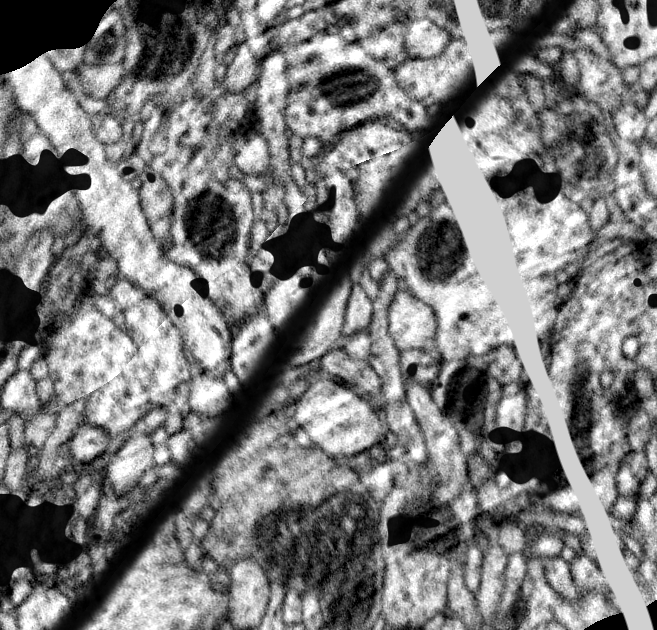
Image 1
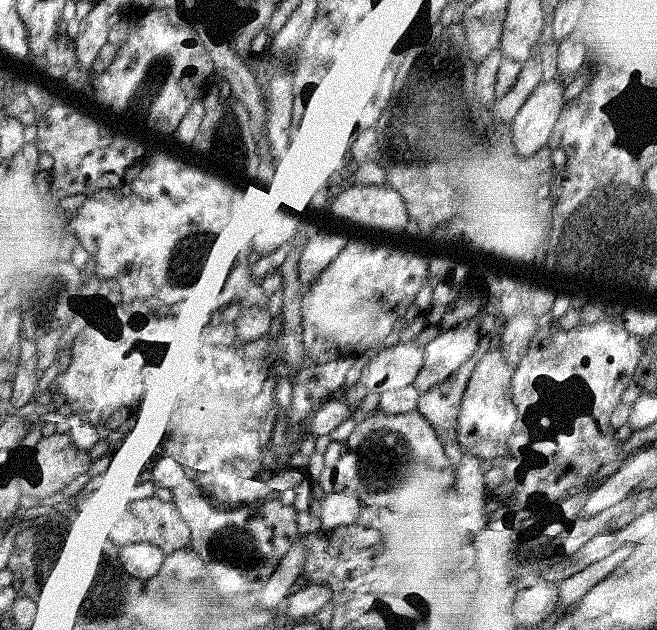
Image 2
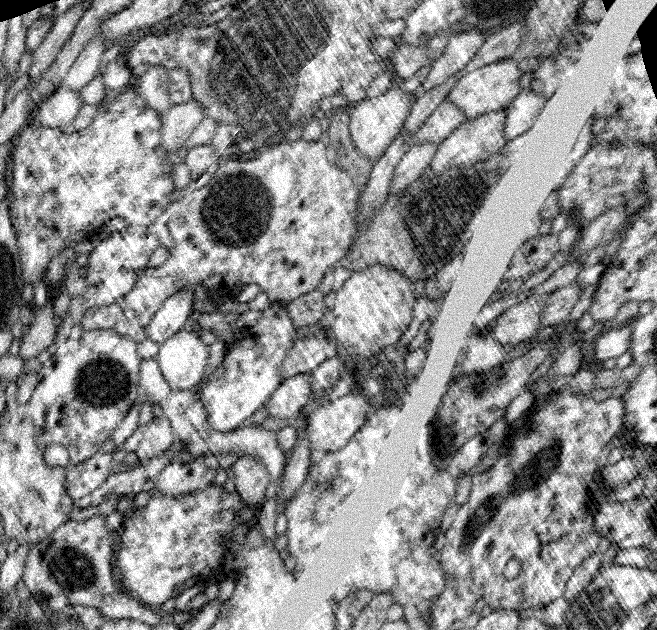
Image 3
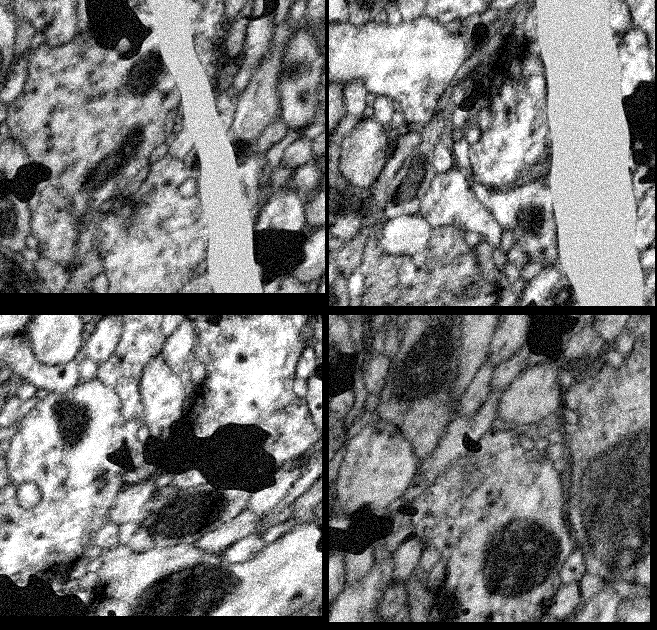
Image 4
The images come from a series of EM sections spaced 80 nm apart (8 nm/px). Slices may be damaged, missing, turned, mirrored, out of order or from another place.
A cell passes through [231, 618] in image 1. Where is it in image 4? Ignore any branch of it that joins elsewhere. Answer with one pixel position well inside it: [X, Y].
[536, 395]

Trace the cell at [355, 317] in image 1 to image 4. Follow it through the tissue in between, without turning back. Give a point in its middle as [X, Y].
[313, 259]

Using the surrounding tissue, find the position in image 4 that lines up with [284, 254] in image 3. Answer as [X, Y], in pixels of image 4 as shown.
[463, 528]

